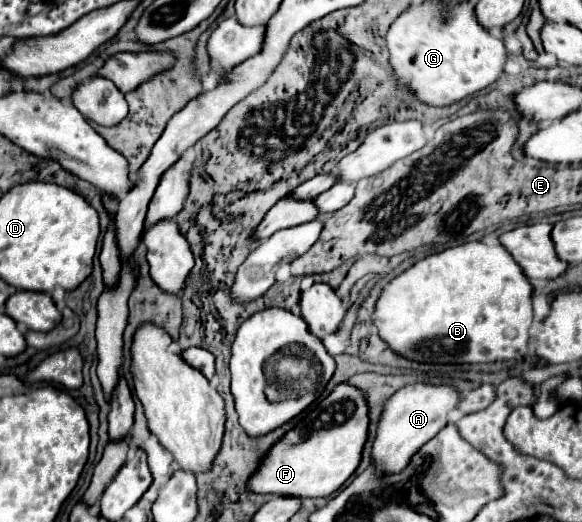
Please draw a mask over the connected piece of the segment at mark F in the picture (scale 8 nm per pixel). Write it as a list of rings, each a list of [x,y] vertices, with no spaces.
[[[340,383],[320,401],[316,411],[306,413],[294,429],[290,429],[262,459],[260,469],[250,479],[254,493],[326,497],[334,493],[358,469],[364,443],[368,439],[370,407],[368,399],[356,385]]]

